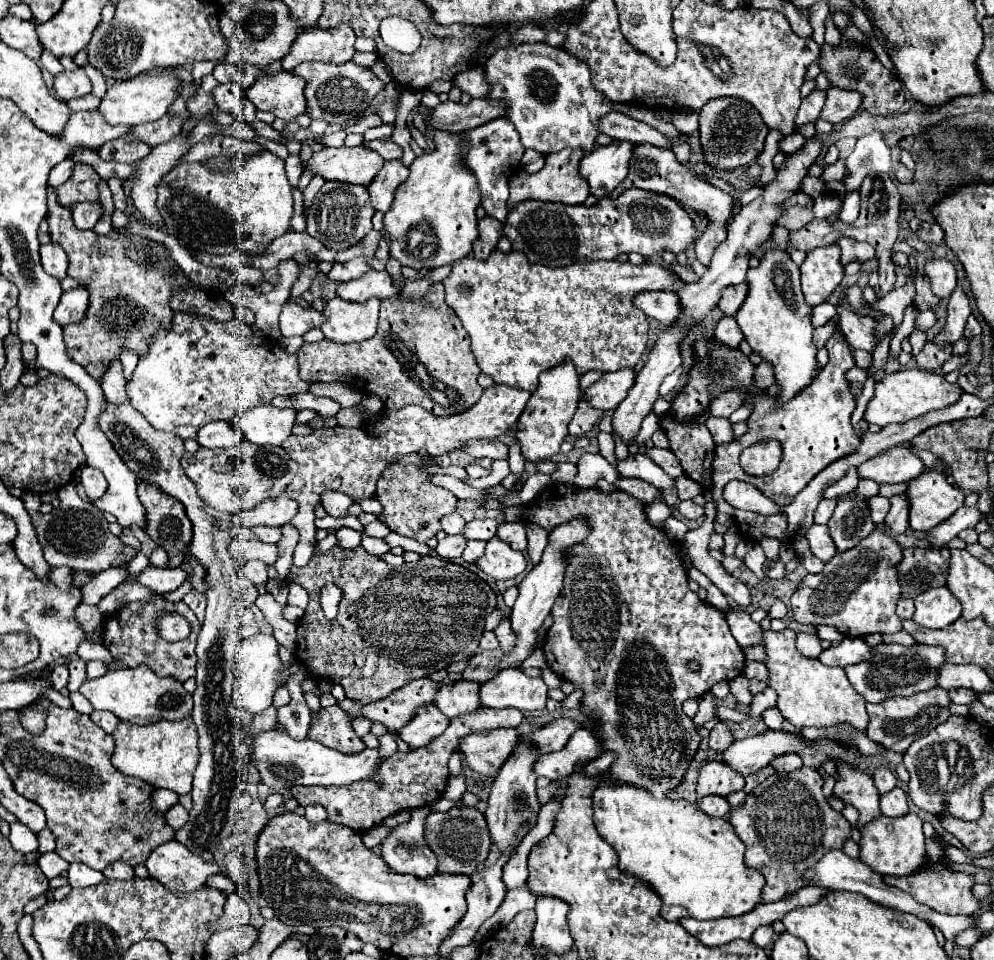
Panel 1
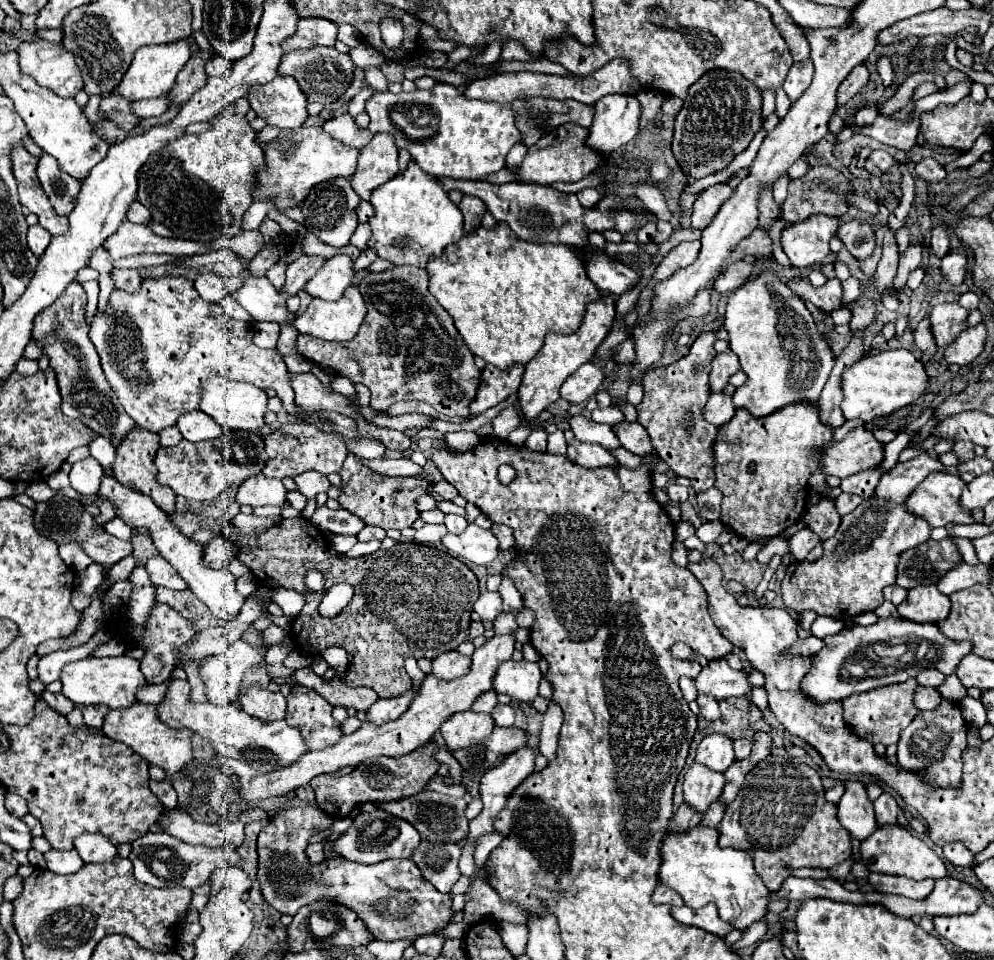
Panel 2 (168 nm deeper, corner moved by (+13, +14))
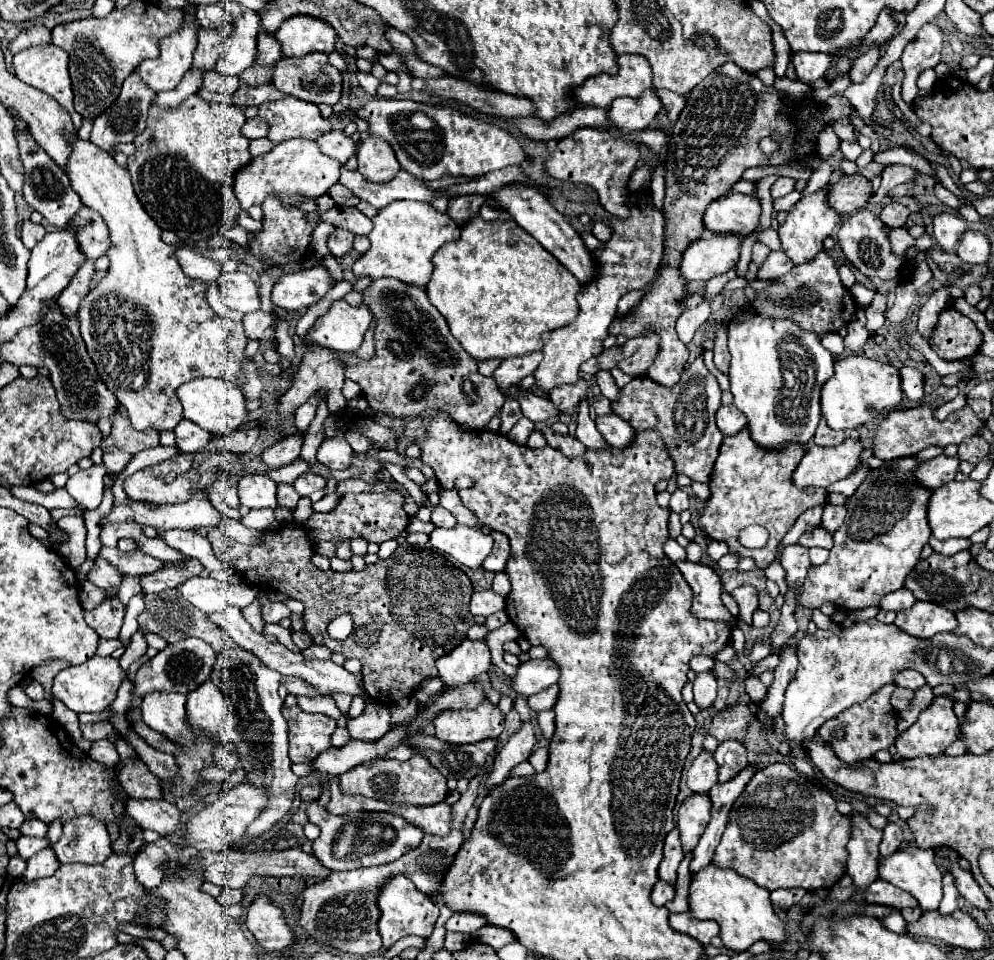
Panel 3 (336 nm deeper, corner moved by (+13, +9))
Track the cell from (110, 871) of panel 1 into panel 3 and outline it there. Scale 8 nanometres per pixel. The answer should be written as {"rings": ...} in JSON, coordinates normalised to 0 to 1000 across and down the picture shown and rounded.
{"rings":[[[76,851],[64,857],[60,876],[52,880],[60,899],[97,901],[113,889],[107,859],[93,851]]]}

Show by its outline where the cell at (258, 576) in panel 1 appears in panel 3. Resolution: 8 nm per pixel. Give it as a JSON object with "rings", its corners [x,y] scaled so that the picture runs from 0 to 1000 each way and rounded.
{"rings":[[[187,582],[187,589],[177,589],[169,586],[163,595],[153,597],[153,599],[143,599],[141,601],[141,611],[147,618],[161,618],[165,614],[175,614],[183,609],[183,605],[197,601],[203,595],[203,586],[199,582]]]}

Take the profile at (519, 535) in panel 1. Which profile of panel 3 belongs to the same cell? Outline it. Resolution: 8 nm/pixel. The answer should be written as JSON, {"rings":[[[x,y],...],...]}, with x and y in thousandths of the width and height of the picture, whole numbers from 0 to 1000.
{"rings":[[[495,553],[493,555],[497,559],[497,572],[495,576],[489,580],[489,584],[485,586],[485,593],[487,595],[493,595],[493,597],[503,597],[509,593],[509,584],[513,580],[513,568],[511,568],[511,559],[501,555],[501,553]]]}

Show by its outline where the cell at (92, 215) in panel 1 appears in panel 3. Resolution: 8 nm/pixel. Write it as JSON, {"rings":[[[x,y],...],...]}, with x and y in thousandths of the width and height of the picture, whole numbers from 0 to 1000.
{"rings":[[[18,139],[18,153],[20,153],[20,166],[24,170],[24,193],[22,193],[22,203],[24,209],[38,220],[48,232],[66,236],[68,230],[76,224],[78,216],[82,216],[80,205],[70,197],[70,186],[66,186],[66,180],[50,166],[46,164],[46,157],[32,145],[28,139]]]}

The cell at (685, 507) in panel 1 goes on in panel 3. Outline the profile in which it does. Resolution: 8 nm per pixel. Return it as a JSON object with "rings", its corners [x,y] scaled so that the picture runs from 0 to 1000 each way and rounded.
{"rings":[[[680,509],[680,511],[676,514],[676,520],[674,520],[674,532],[686,534],[686,532],[690,532],[692,528],[694,528],[694,518],[692,518],[686,509]]]}

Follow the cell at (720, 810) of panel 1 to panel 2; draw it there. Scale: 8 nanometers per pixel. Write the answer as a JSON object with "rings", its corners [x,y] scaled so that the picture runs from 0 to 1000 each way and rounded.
{"rings":[[[686,835],[680,844],[680,848],[676,850],[676,856],[674,856],[674,863],[678,865],[692,865],[700,858],[704,858],[706,850],[702,850],[702,846],[698,846],[690,835]]]}

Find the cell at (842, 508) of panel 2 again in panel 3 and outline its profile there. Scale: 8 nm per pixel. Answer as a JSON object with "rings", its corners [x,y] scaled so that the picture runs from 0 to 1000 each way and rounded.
{"rings":[[[833,524],[833,526],[829,526],[829,534],[827,534],[825,549],[831,551],[831,553],[835,553],[835,555],[839,555],[839,553],[843,553],[843,549],[847,547],[849,539],[851,539],[851,528],[849,528],[849,526],[841,528],[841,526],[835,526],[835,524]]]}

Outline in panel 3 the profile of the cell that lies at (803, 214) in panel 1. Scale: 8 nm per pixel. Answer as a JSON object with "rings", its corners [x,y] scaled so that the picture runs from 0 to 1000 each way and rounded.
{"rings":[[[849,182],[843,191],[839,191],[835,195],[833,209],[835,209],[835,216],[843,224],[853,226],[853,224],[859,224],[861,220],[865,220],[867,216],[871,216],[875,203],[877,203],[877,191],[871,184]]]}

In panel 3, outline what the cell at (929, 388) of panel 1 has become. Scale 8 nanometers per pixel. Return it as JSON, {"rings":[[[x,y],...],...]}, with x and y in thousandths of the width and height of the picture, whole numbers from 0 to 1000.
{"rings":[[[855,370],[849,374],[841,374],[839,391],[835,393],[835,397],[831,397],[831,401],[827,401],[825,424],[827,424],[827,434],[831,436],[835,447],[847,449],[883,436],[885,432],[901,426],[905,416],[907,416],[907,405],[901,382],[867,370]]]}

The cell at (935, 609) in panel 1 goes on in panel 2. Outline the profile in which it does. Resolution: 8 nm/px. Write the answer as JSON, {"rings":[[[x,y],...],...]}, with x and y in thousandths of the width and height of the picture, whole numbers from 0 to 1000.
{"rings":[[[940,608],[913,615],[913,621],[903,629],[903,640],[918,648],[946,648],[956,638],[956,623]]]}

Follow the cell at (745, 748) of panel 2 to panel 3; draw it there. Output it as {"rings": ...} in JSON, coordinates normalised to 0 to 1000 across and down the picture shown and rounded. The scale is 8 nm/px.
{"rings":[[[740,772],[724,774],[718,782],[718,793],[722,795],[722,816],[730,816],[753,797],[751,778]]]}

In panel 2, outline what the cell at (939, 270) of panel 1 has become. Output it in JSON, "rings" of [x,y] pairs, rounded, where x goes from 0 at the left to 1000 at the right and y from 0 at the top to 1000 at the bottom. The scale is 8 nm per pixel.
{"rings":[[[944,235],[938,240],[938,248],[936,248],[936,263],[942,269],[950,269],[956,263],[956,248],[950,240],[950,235]]]}

